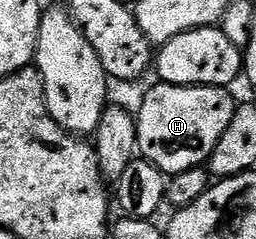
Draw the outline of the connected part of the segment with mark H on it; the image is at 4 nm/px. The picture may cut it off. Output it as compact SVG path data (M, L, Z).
M155 82L149 88L144 103L136 115L138 125L137 154L156 165L168 177L201 167L209 160L216 141L224 137L236 99L224 87L177 87L171 83Z

